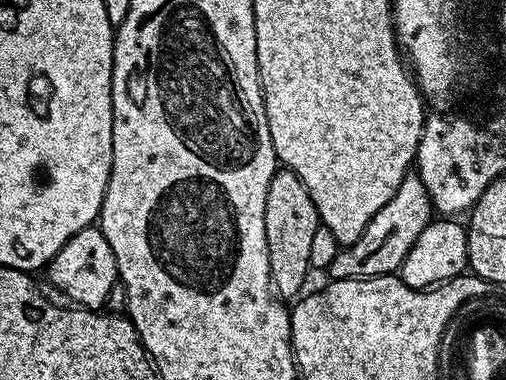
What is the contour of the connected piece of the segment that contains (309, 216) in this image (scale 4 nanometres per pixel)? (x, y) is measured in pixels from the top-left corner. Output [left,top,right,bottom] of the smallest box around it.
[266,170,321,300]

